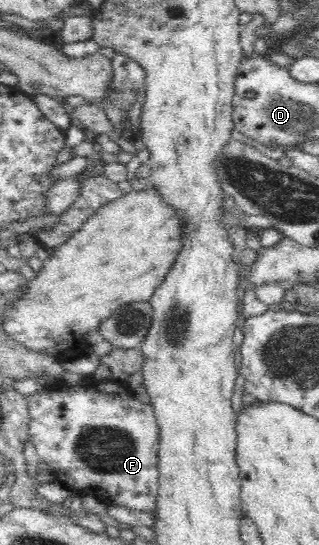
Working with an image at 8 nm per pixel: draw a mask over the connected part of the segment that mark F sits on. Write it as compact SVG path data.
M104 380L96 386L65 383L62 388L47 389L28 397L32 401L29 439L36 446L40 460L52 466L57 480L70 493L96 494L105 503L155 512L160 481L160 427L151 403L136 399L125 383L115 380Z

